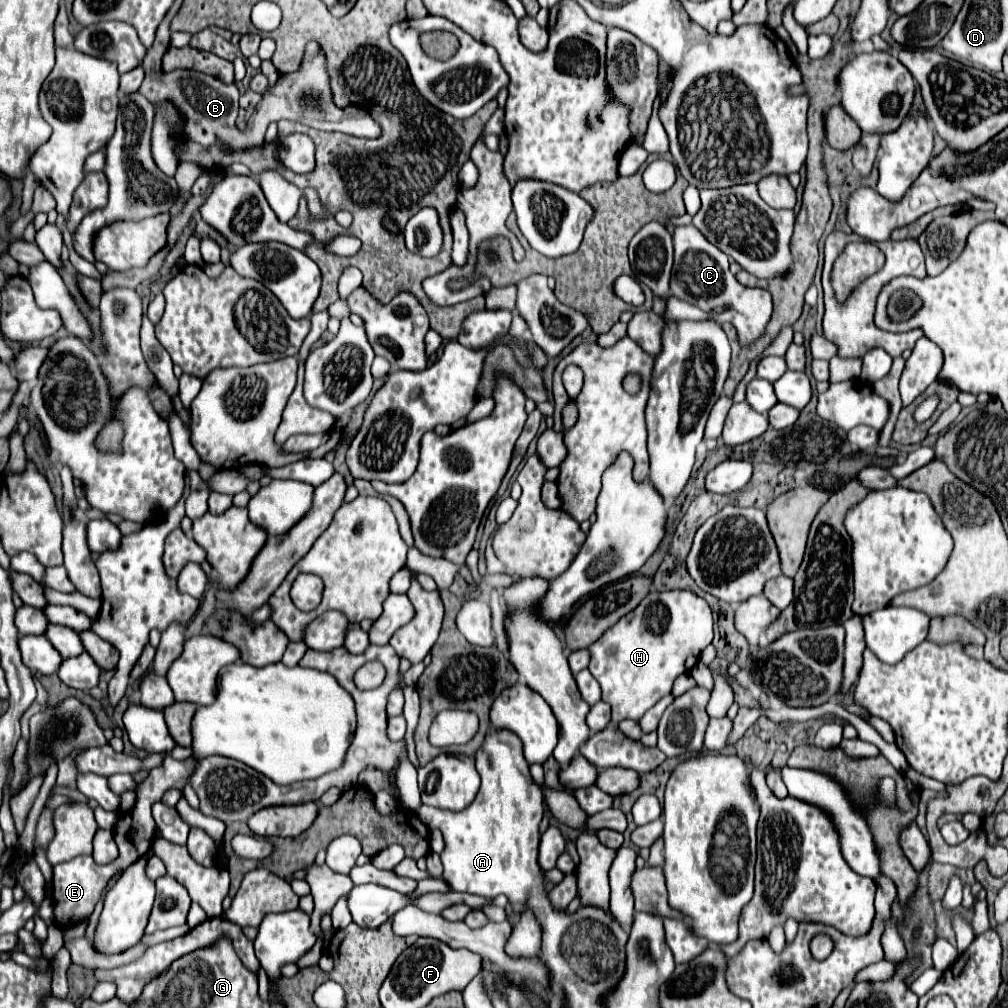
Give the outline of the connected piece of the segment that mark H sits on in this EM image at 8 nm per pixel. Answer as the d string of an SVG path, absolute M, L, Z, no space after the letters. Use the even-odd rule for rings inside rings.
M650 591L648 597L642 599L636 611L628 613L614 627L610 627L596 643L592 643L590 653L590 673L602 687L602 701L612 705L612 721L618 723L622 719L638 721L652 705L656 705L664 695L670 693L672 683L678 675L688 673L700 657L700 651L712 643L712 609L710 605L694 595L692 591Z

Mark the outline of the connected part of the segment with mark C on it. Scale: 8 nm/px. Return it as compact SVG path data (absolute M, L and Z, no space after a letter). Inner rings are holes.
M694 225L676 227L674 231L674 267L670 279L670 293L690 305L700 307L716 323L732 323L738 331L738 341L742 347L756 343L772 317L772 297L762 287L746 287L730 271L728 257L714 247ZM724 307L724 311L714 313L714 309Z

